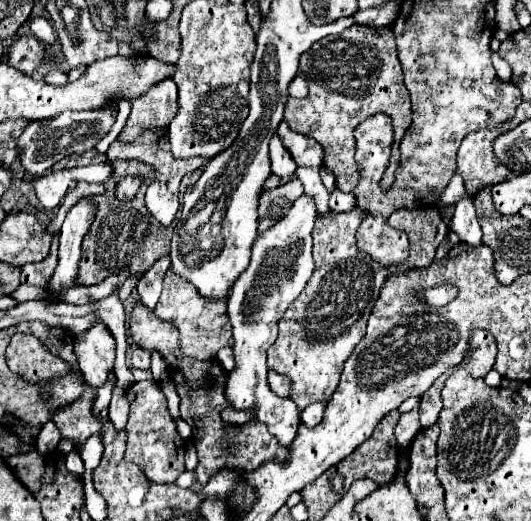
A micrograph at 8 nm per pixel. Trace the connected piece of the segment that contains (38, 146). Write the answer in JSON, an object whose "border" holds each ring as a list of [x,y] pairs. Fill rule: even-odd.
{"border":[[[99,108],[99,110],[87,110],[87,112],[67,110],[55,118],[31,122],[17,142],[17,146],[21,148],[21,162],[23,162],[25,170],[31,176],[43,176],[61,158],[71,156],[71,154],[83,154],[83,152],[95,148],[99,144],[99,140],[109,134],[111,126],[115,124],[115,118],[117,118],[117,108],[113,108],[113,110]]]}

